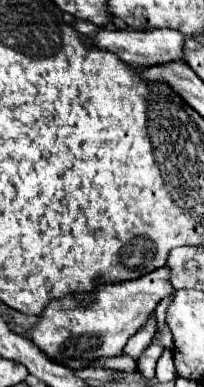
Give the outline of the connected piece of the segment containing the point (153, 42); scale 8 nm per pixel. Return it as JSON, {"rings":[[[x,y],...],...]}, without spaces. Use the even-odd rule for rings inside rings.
{"rings":[[[102,29],[92,39],[94,43],[98,43],[98,47],[110,47],[110,51],[118,51],[118,55],[126,59],[126,63],[138,63],[138,67],[152,67],[172,61],[184,61],[184,43],[188,37],[176,29]]]}

